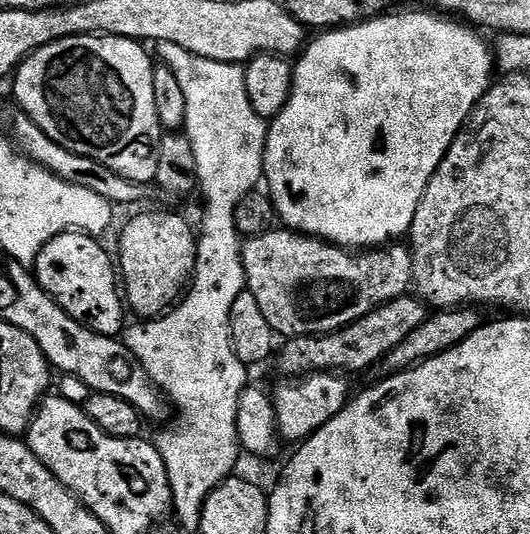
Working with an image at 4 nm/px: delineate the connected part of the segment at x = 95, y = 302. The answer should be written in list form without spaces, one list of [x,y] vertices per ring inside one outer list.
[[[65,232],[40,250],[32,265],[38,285],[85,328],[105,336],[117,337],[123,331],[124,300],[116,283],[116,264],[99,241],[85,232]]]

